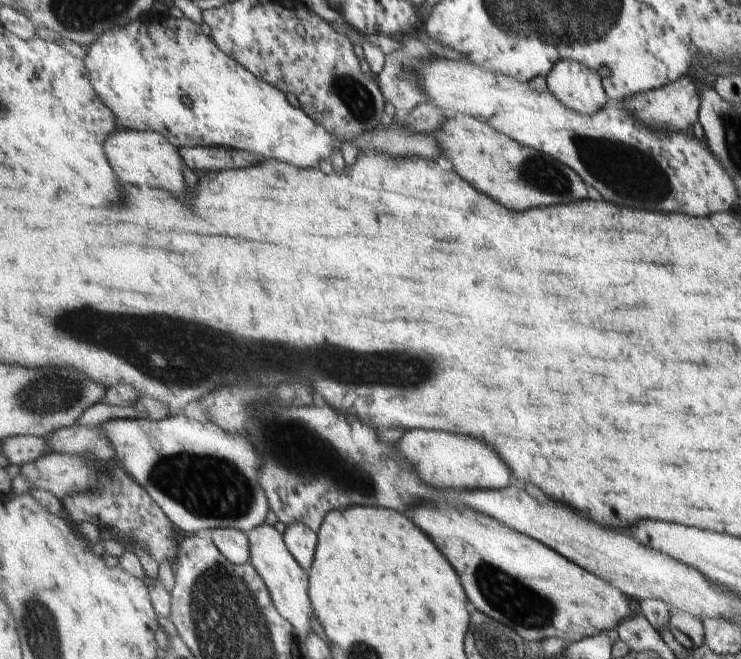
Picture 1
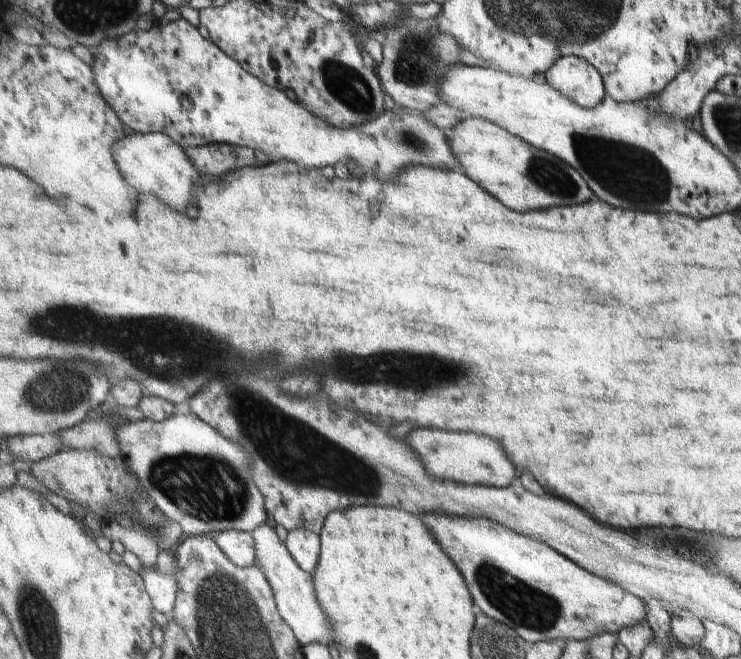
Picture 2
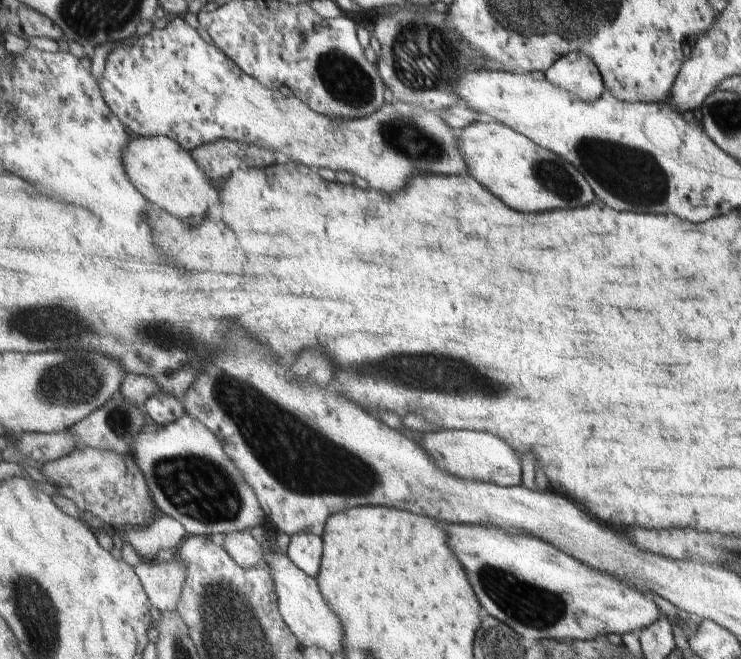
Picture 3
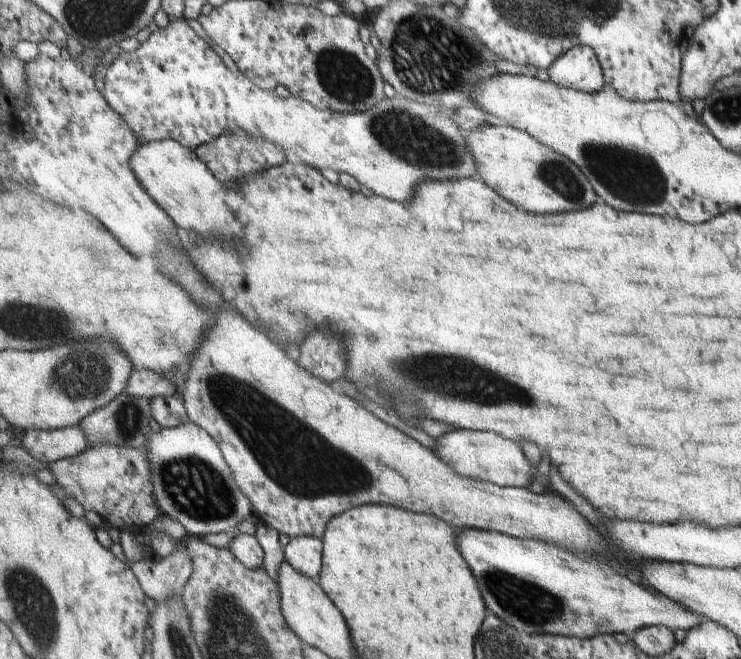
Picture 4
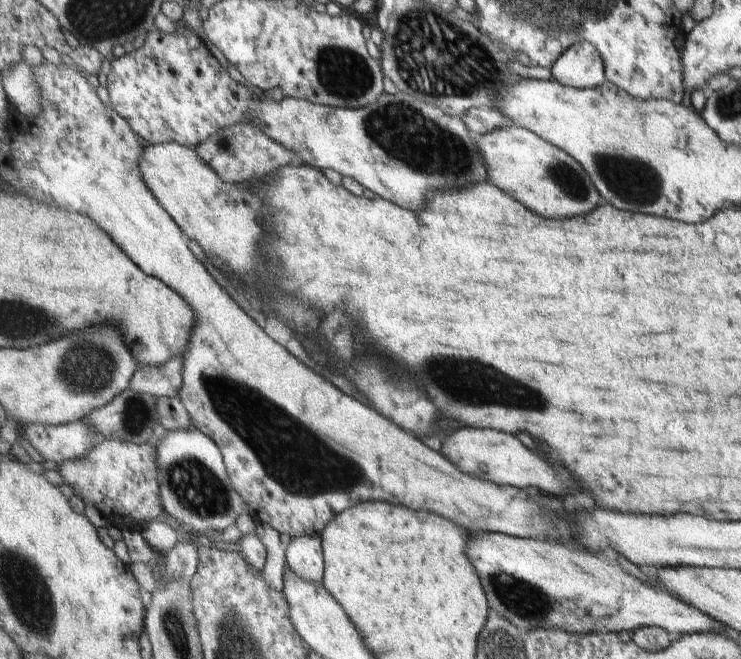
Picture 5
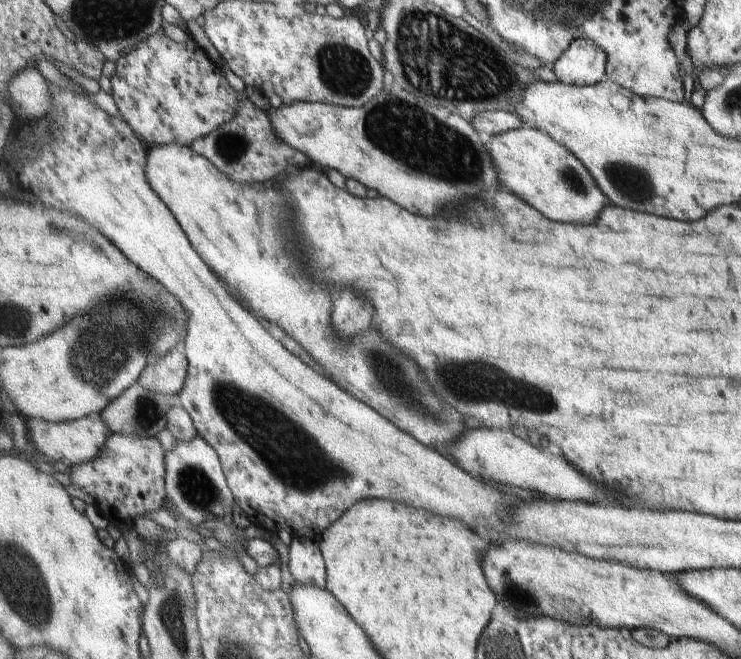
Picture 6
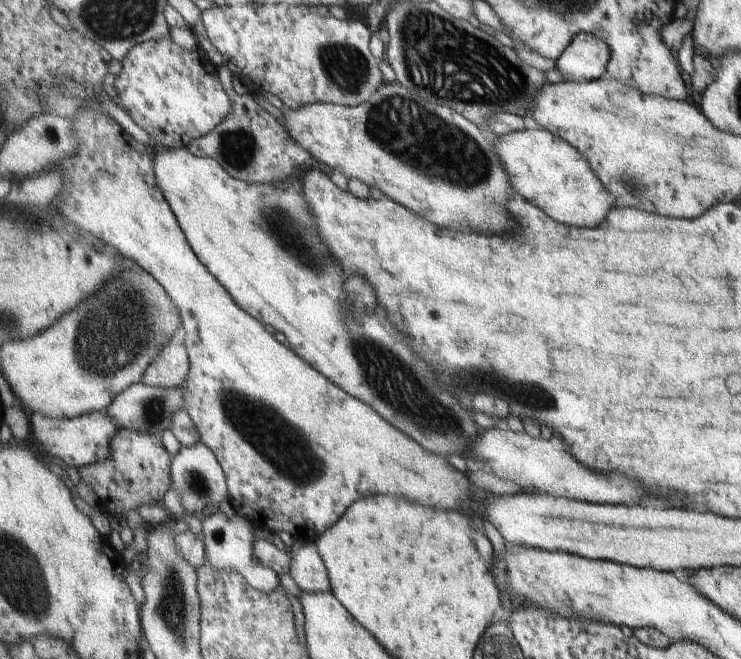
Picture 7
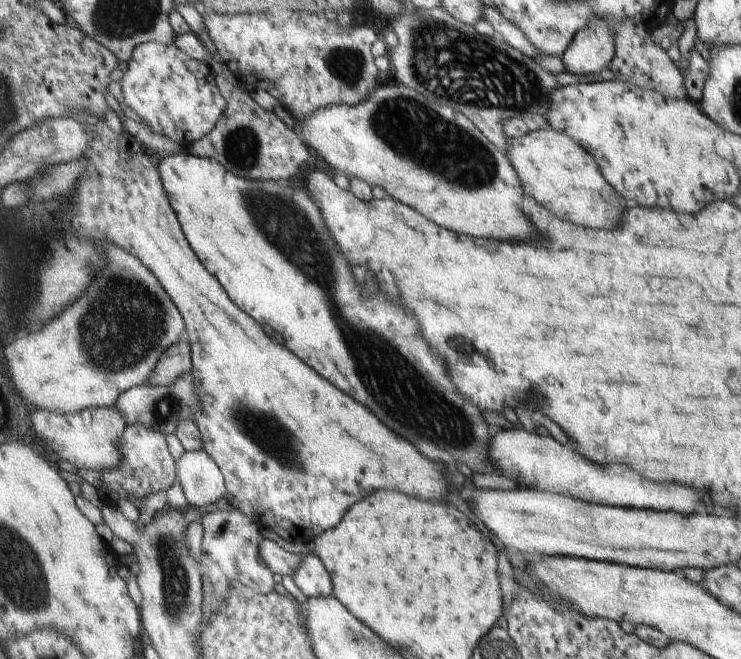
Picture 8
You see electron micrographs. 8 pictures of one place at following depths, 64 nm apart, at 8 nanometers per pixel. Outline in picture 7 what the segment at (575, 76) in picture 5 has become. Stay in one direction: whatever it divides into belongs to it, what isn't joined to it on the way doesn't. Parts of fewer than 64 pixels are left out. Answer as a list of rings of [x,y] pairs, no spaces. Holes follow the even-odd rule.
[[[578,34],[558,58],[556,68],[566,81],[589,82],[608,72],[611,48],[595,34]]]

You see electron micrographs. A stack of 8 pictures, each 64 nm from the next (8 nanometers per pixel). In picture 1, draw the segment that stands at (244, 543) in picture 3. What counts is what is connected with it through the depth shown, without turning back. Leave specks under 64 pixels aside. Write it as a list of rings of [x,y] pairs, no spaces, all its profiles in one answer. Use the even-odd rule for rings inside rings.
[[[233,527],[215,528],[208,535],[232,563],[237,565],[250,562],[251,542],[242,530]]]

